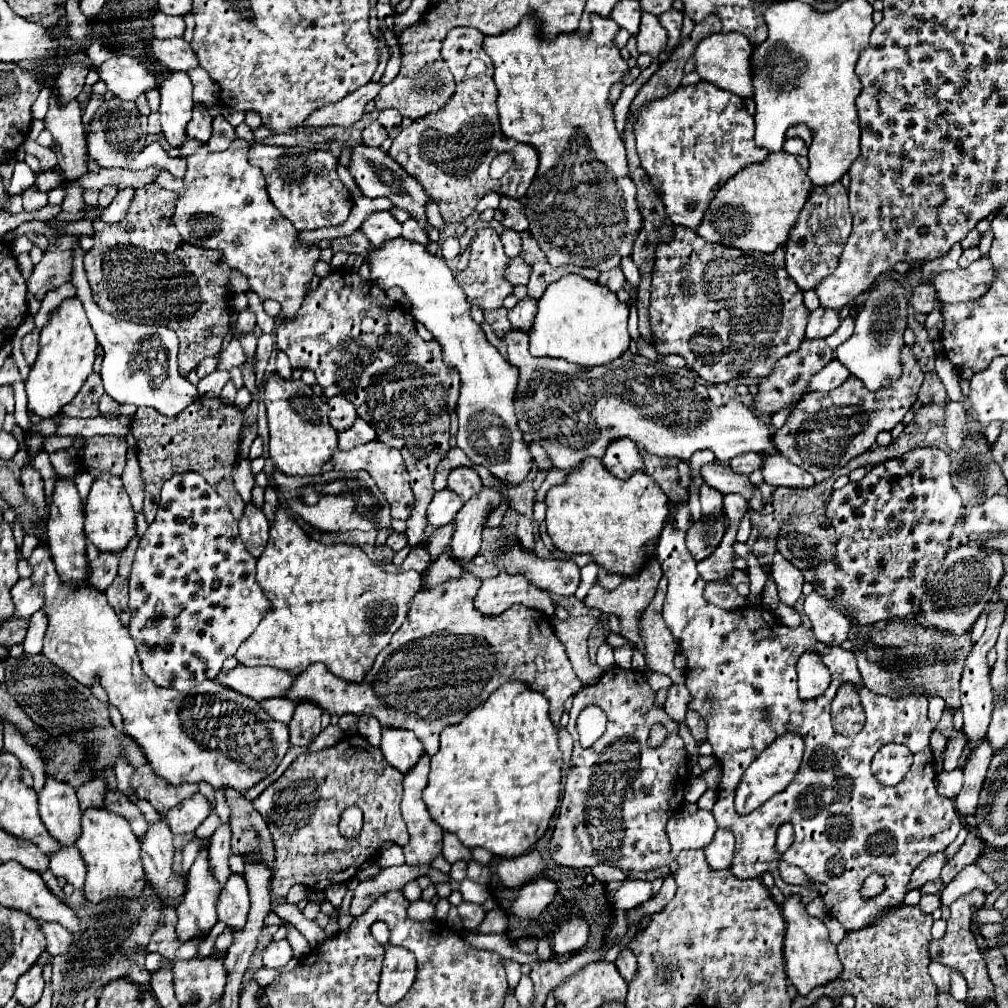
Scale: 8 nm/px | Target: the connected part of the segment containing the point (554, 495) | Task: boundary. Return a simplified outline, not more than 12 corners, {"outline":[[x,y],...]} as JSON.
{"outline":[[599,459],[547,497],[547,531],[637,577],[669,499]]}

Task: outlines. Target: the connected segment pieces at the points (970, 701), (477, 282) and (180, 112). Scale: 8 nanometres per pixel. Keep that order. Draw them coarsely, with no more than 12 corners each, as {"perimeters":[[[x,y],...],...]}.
{"perimeters":[[[1005,601],[969,653],[961,677],[969,753],[987,737],[993,713],[987,651],[995,647]],[[477,229],[455,275],[471,305],[503,307],[513,285],[499,233]],[[183,71],[161,85],[161,127],[171,147],[187,139],[193,99]]]}

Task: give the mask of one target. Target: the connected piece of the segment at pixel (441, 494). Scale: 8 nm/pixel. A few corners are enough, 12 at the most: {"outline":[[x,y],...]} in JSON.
{"outline":[[437,491],[429,503],[427,521],[443,527],[461,509],[459,495]]}

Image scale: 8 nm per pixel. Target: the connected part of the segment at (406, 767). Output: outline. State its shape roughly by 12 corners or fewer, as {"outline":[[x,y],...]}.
{"outline":[[383,727],[381,751],[403,775],[425,755],[415,733]]}

